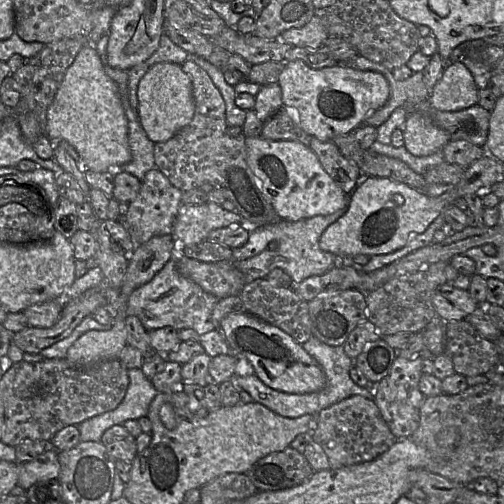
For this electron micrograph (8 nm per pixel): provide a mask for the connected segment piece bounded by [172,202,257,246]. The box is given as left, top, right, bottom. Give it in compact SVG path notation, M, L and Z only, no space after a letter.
M182 204L173 225L172 236L177 243L187 246L207 240L213 230L227 226L242 226L250 232L257 229L248 225L239 214L225 210L219 204Z

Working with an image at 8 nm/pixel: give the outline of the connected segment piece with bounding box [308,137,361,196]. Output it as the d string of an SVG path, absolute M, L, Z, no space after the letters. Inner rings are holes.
M312 137L308 147L339 188L350 196L356 189L357 179L361 174L358 166L345 158L332 141L323 142Z

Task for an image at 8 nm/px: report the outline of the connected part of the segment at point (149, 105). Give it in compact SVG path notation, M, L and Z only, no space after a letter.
M160 62L152 66L139 81L137 99L140 123L154 143L171 139L192 121L195 113L192 81L179 64Z

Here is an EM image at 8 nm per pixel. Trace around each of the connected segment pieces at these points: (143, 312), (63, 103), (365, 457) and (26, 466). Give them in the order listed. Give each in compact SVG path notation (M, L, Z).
M172 257L152 280L131 293L126 314L138 317L148 331L164 327L196 331L200 335L198 342L203 346L205 353L211 357L234 355L220 330L214 330L212 311L219 299L183 276L178 271L177 262L178 258Z
M93 46L83 47L67 69L55 97L47 110L45 134L50 140L64 140L71 144L90 170L110 172L113 176L121 169L113 169L128 163L131 151L128 143L128 119L123 95L117 83L107 74L103 58Z
M351 396L321 410L313 417L311 434L327 455L330 469L372 461L397 441L375 401L362 396Z
M48 449L34 461L21 464L18 486L27 490L36 482L58 480L59 473L59 453Z

